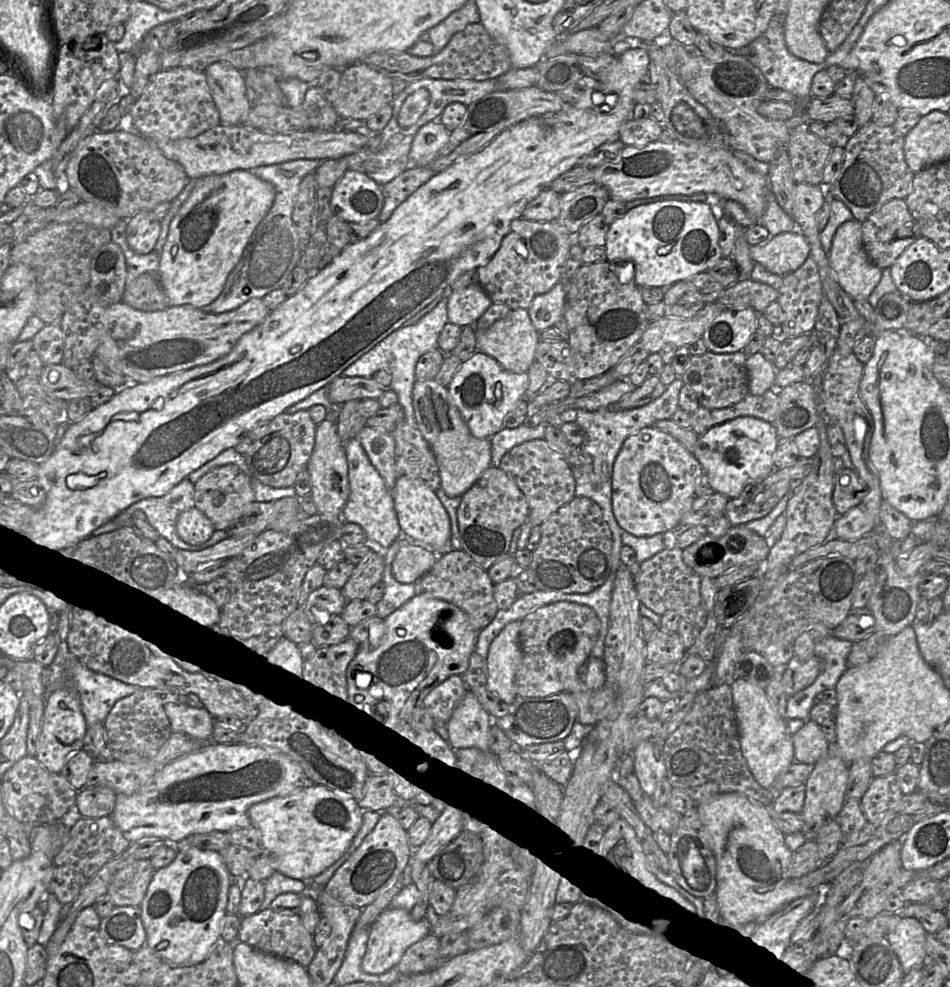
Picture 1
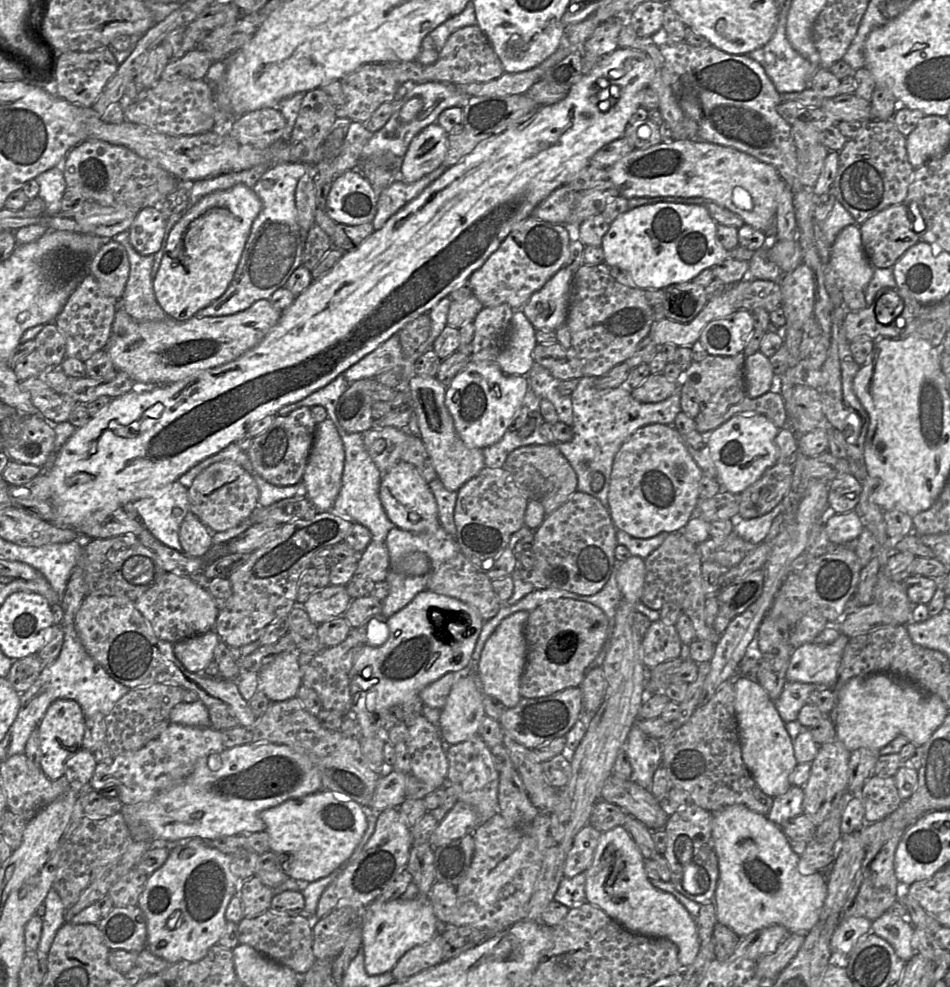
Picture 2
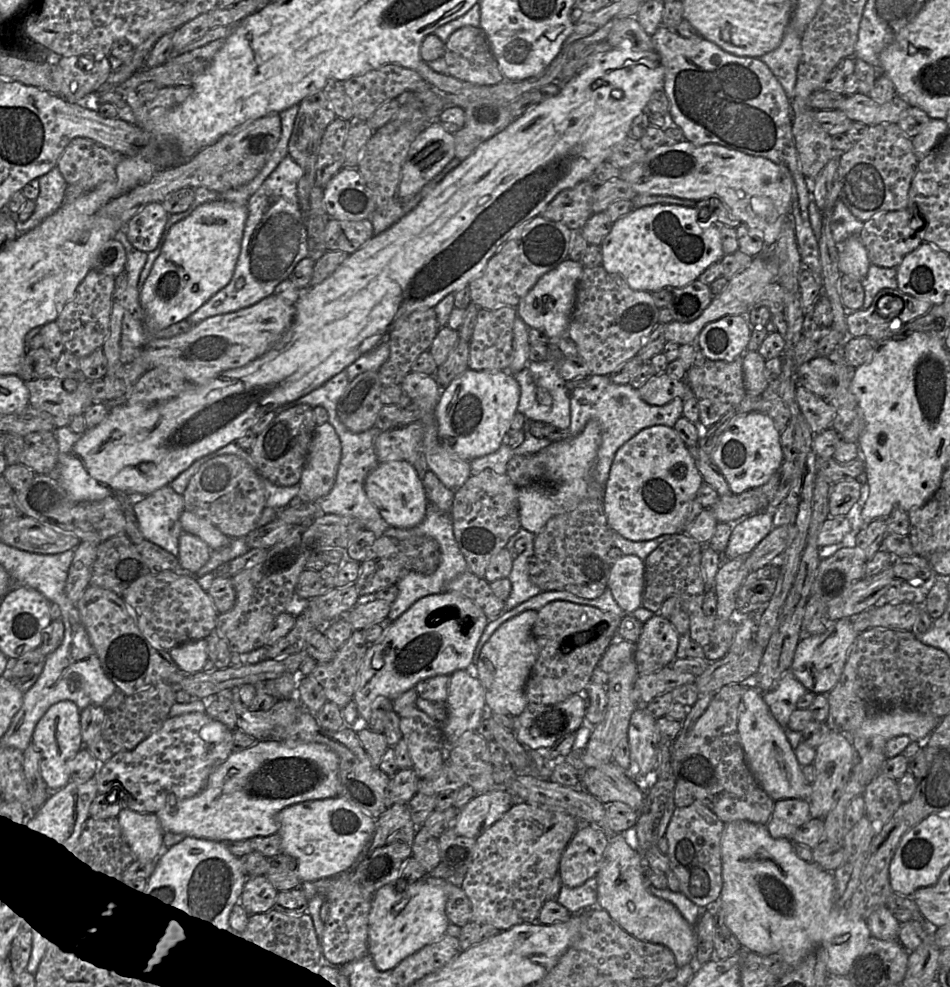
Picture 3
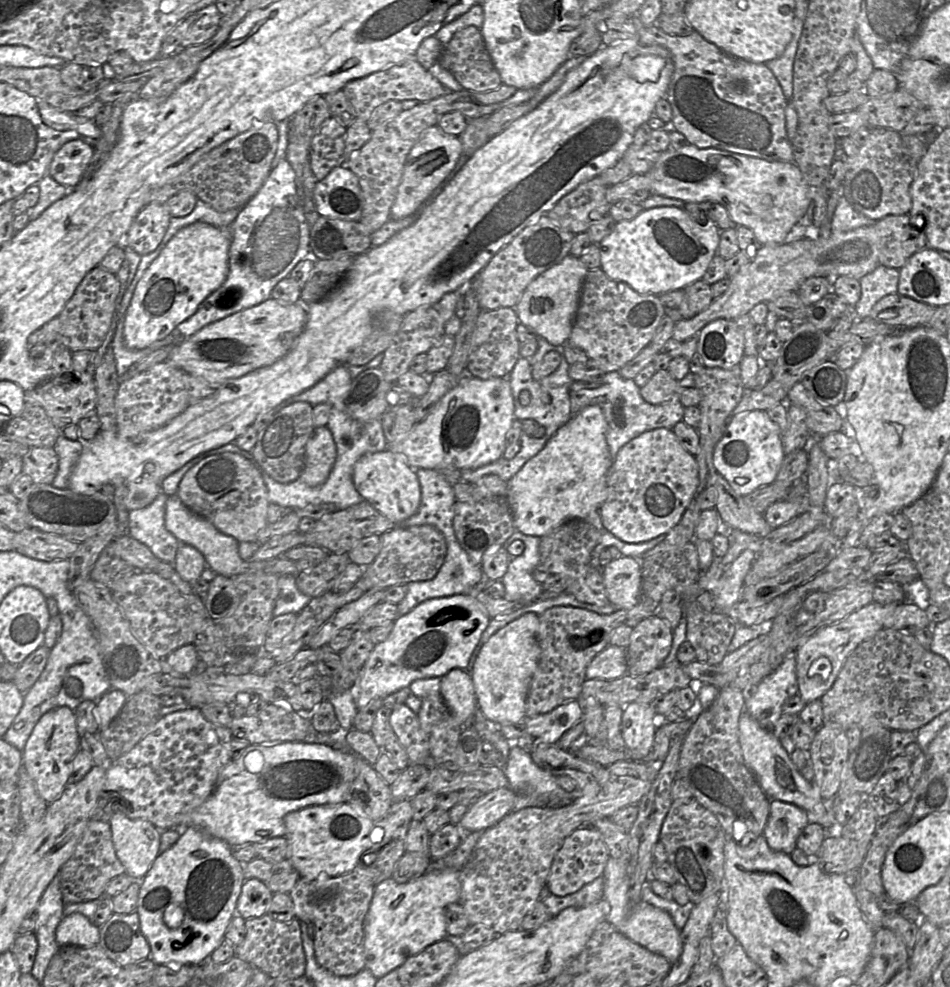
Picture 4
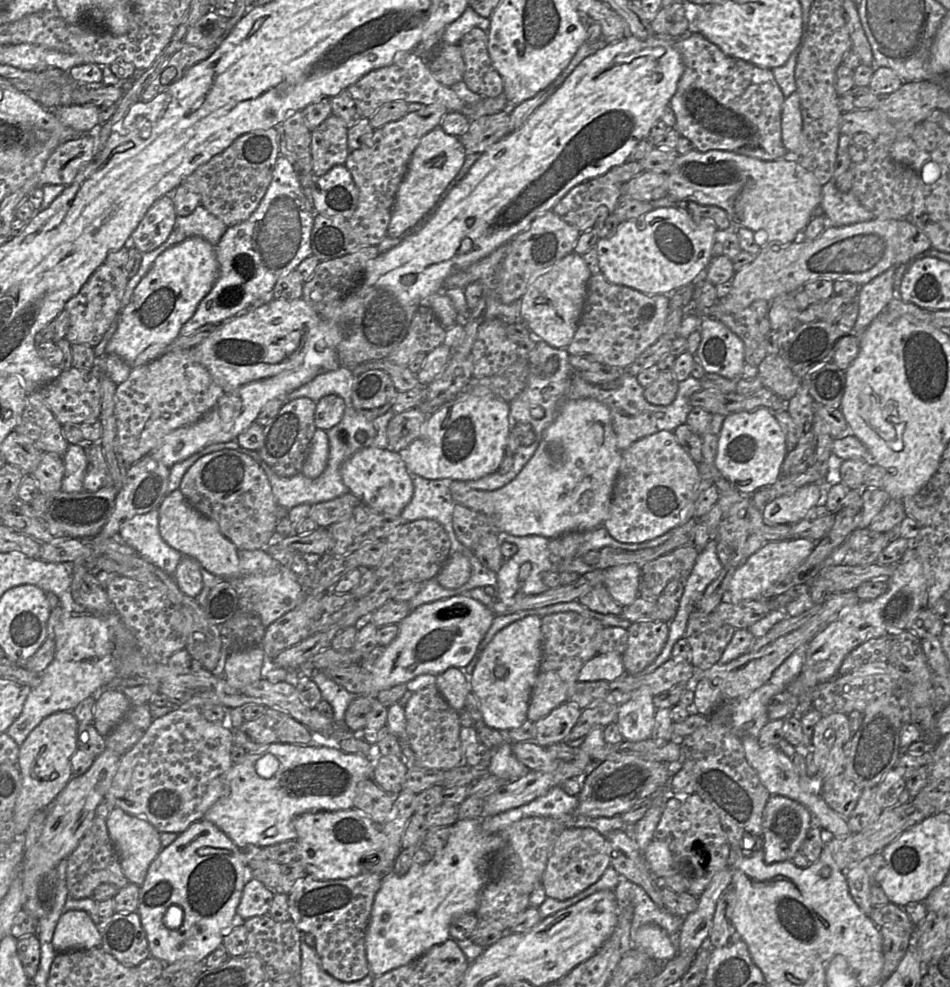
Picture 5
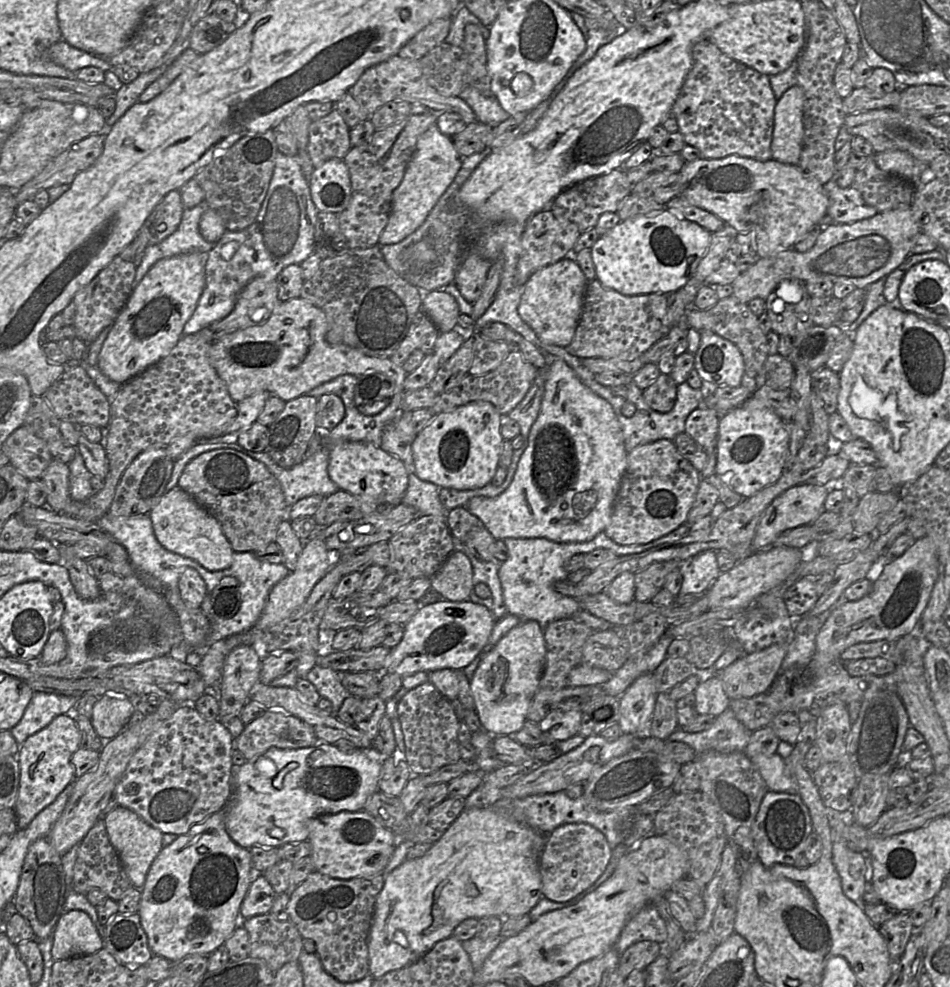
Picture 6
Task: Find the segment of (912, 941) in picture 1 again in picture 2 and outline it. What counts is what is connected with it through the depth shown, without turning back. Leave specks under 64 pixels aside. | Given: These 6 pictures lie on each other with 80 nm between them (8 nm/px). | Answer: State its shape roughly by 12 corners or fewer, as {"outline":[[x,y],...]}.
{"outline":[[886,911],[871,931],[889,942],[905,962],[916,953],[911,946],[914,926]]}

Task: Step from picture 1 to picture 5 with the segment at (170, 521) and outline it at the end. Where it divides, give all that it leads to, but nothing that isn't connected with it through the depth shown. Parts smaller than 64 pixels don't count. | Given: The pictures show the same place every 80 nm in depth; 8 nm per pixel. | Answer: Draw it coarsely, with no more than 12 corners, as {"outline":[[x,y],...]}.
{"outline":[[158,508],[118,534],[143,559],[174,575],[183,555],[161,537]]}

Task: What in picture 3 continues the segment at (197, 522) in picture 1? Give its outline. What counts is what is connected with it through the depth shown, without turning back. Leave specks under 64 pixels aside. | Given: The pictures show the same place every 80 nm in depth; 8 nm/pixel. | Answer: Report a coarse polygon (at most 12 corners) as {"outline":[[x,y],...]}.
{"outline":[[182,532],[180,569],[196,574],[210,559],[209,546]]}

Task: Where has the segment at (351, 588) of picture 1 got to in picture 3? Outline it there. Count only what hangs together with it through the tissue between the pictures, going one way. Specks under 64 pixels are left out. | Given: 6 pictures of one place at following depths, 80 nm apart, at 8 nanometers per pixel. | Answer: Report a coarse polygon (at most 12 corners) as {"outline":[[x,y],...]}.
{"outline":[[429,536],[376,538],[354,584],[360,596],[410,571],[432,574],[439,544]]}

